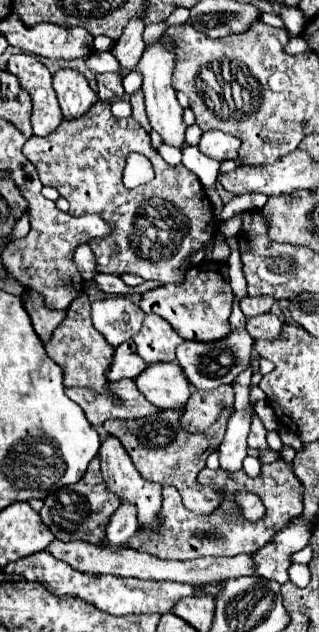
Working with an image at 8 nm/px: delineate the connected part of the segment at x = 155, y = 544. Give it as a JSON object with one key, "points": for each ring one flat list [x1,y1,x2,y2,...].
{"points":[[283,459,261,465,261,475,255,479,247,477,243,471,225,473,223,469,211,471,205,467,197,475,197,481,201,485,211,485,211,487,223,491,225,499,229,499,229,501,233,501,233,495,237,491,251,491,263,501,267,511,259,521,245,521,245,517,237,509,233,511,235,517,223,517,221,505,219,505,219,509,215,509,215,513,197,515,197,513,191,513,183,505,179,491,175,487,165,485,163,487,163,511,161,511,163,521,161,521,161,525,155,527,153,531,137,531,135,537,131,539,129,547,143,549,161,559,197,559,197,557,205,557,205,555,229,555,231,557,231,555,239,555,239,553,255,553,263,545,267,545,267,541,271,541,271,537,275,537,275,533,279,533,279,529,283,529,283,525,287,525,287,521,293,521,303,511,303,483,295,477,293,463,287,463]]}

